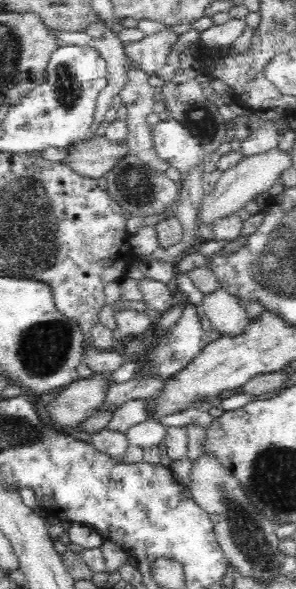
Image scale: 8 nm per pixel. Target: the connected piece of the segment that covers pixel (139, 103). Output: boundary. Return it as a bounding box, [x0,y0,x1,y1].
[117,56,169,173]

